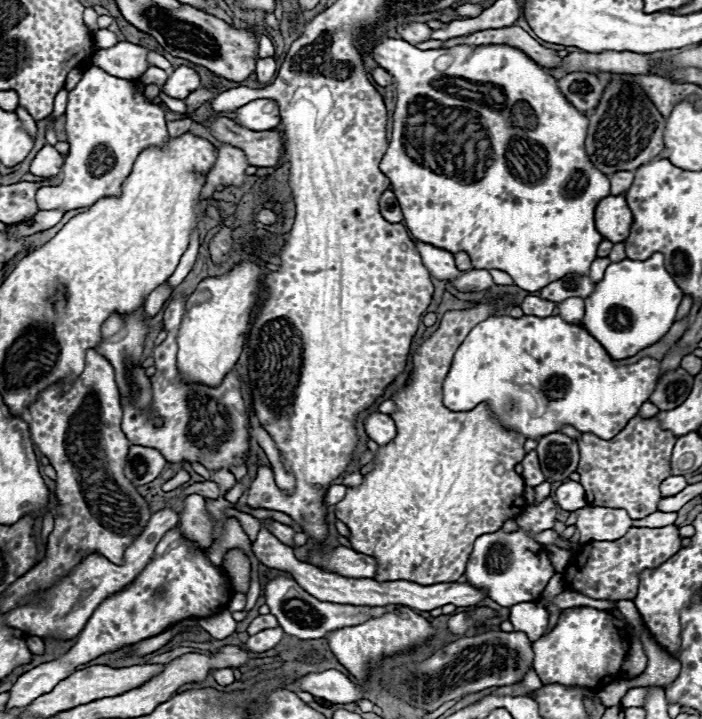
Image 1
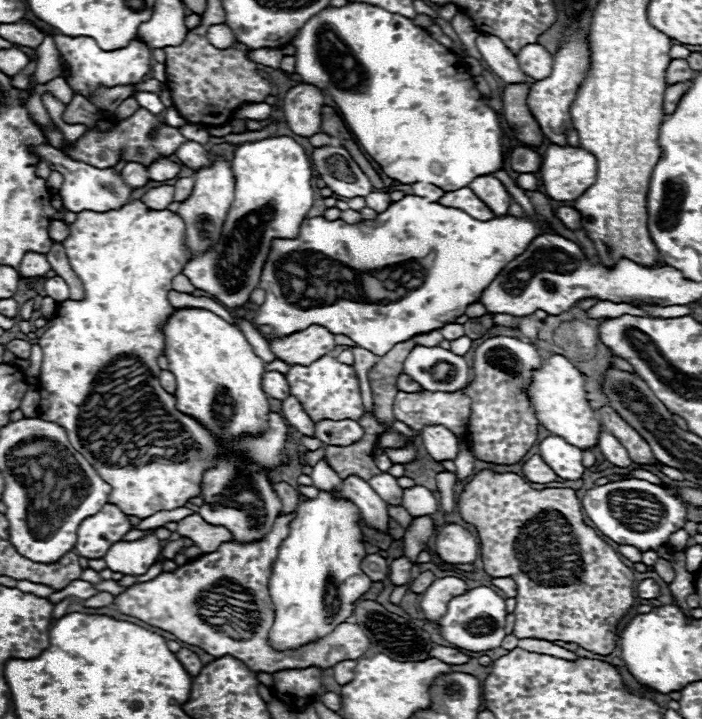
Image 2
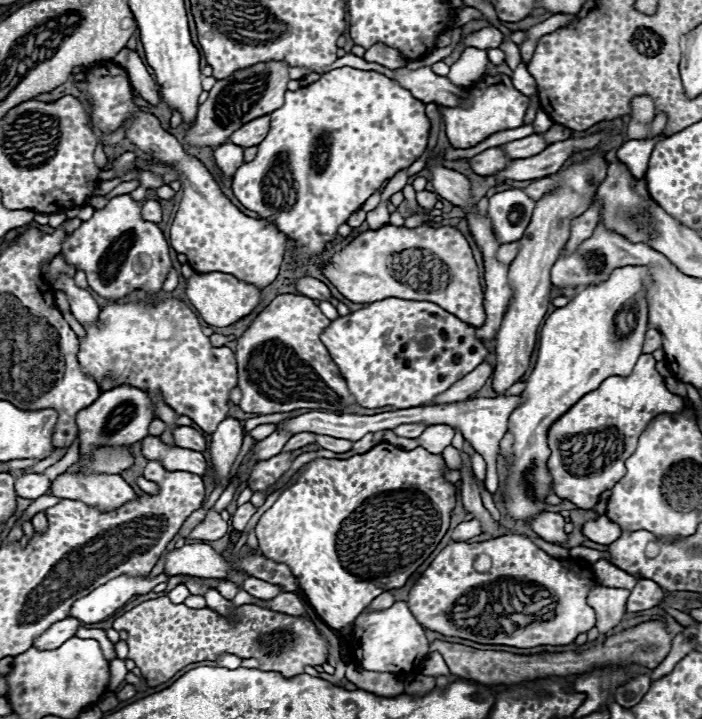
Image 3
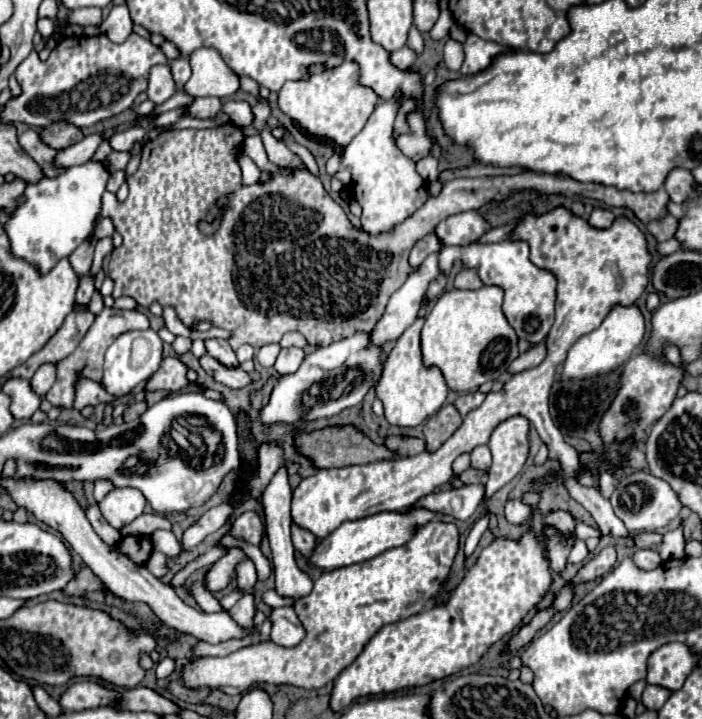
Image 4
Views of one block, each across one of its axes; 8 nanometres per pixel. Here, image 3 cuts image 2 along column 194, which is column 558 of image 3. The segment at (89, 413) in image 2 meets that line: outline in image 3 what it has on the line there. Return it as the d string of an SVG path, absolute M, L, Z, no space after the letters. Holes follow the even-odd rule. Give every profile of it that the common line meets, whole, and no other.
M642 354L630 376L606 378L600 388L580 398L548 430L548 446L552 450L548 470L552 474L554 494L574 502L578 508L592 510L598 502L596 498L624 476L624 462L636 450L638 438L648 424L660 414L680 412L680 406L684 406L682 398L666 388L652 354ZM578 442L582 442L580 450L584 448L582 458L572 458L572 448Z

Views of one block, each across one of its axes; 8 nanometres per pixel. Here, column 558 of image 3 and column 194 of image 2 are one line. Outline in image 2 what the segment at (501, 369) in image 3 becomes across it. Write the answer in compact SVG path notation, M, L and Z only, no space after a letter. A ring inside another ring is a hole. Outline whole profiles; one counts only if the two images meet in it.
M216 156L210 166L194 172L194 190L178 208L178 216L186 224L186 246L192 250L192 256L198 256L200 252L218 242L222 224L226 220L230 202L234 198L234 184L236 178L232 174L230 162L222 156Z

